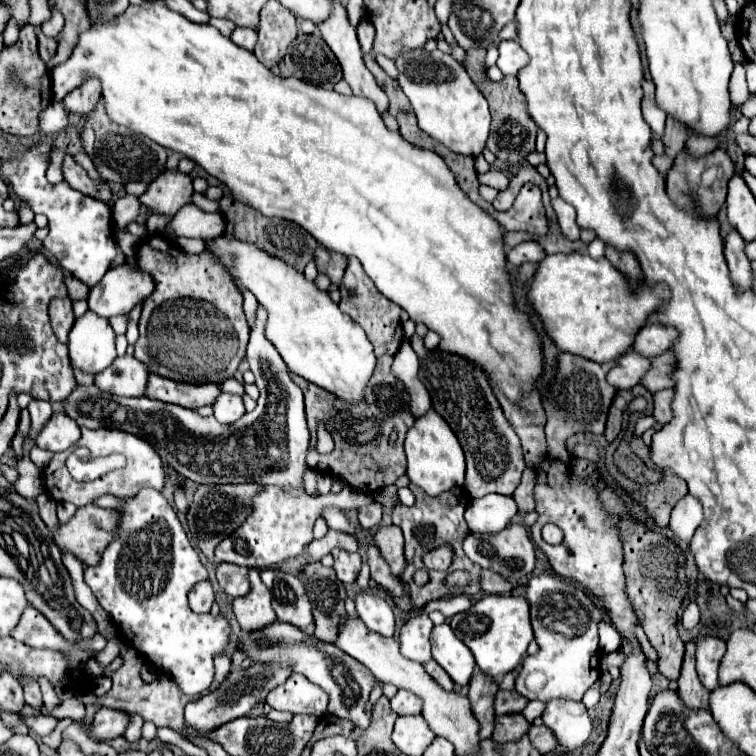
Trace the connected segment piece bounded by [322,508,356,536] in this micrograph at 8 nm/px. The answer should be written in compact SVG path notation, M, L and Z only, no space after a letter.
M328 508L322 516L326 518L326 522L328 522L328 526L330 526L330 528L334 528L334 530L342 530L342 532L350 532L350 534L354 534L354 536L356 536L354 526L350 526L350 524L348 524L346 516L342 514L342 510L338 510L338 508Z

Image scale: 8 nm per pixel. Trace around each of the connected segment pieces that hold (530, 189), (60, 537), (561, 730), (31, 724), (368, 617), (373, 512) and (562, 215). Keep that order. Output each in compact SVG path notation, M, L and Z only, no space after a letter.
M528 182L522 186L514 206L508 212L502 212L502 228L508 232L522 230L534 236L546 236L548 224L540 200L540 188L536 184Z
M94 504L82 506L76 514L54 530L54 542L60 550L74 554L82 564L92 566L100 562L100 552L116 534L116 512Z
M548 700L542 720L568 750L582 746L592 732L592 718L588 716L586 706L574 700Z
M43 714L27 717L21 715L21 718L29 729L32 729L40 736L50 734L58 723L58 720L54 717L45 716Z
M358 592L354 602L356 602L356 612L368 630L378 632L380 636L386 638L394 636L394 614L384 598L372 592Z
M374 500L370 506L360 508L358 514L360 514L360 524L364 526L364 530L372 530L372 528L376 528L376 526L380 524L380 520L382 520L382 506L380 506L380 502Z
M558 198L552 200L552 208L558 216L558 224L560 224L562 234L572 242L580 240L580 226L576 224L576 210L570 204L566 204L564 200L558 200Z

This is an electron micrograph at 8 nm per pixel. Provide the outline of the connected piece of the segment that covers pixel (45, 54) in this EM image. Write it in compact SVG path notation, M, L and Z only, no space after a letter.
M38 30L38 52L40 52L40 58L48 64L52 60L52 56L56 54L56 40L54 38L46 38L40 30Z

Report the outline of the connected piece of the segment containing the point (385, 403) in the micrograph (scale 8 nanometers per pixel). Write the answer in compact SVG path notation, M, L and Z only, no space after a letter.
M384 354L378 358L376 364L376 372L372 376L372 382L366 388L366 398L362 406L348 406L348 404L340 404L340 400L336 400L336 396L324 392L322 388L316 388L314 384L310 384L308 380L302 380L300 376L292 376L294 382L298 386L304 384L304 400L306 400L306 418L308 418L308 428L312 438L316 440L316 424L324 422L324 426L330 430L330 434L334 436L334 450L332 454L324 456L324 454L316 454L314 450L314 442L310 442L310 450L306 456L306 462L312 470L322 472L322 474L330 474L332 478L340 478L344 480L352 490L364 492L364 494L376 494L384 488L384 472L374 472L368 470L362 464L362 458L368 454L372 456L380 466L388 468L392 466L392 458L406 458L402 444L406 438L406 432L410 430L410 426L414 424L414 414L410 412L410 396L406 394L406 388L402 386L402 382L394 376L392 372L392 356Z

